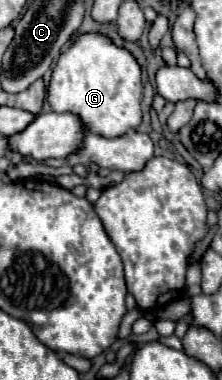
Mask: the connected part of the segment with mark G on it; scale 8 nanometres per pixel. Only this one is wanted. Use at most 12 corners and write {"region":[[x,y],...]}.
{"region":[[105,34],[77,36],[47,86],[89,132],[141,124],[141,66]]}

